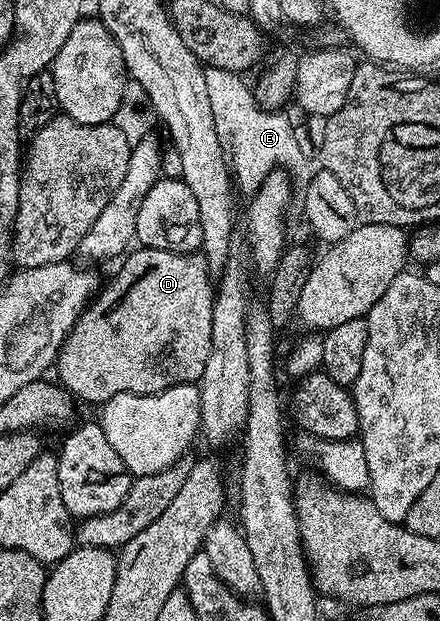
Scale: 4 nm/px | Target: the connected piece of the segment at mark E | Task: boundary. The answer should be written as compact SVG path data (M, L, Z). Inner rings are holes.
M204 68L208 100L216 126L224 130L228 139L231 173L239 191L254 193L273 169L281 168L290 174L293 185L304 190L312 173L307 153L300 148L293 135L285 111L263 110L255 100L254 91L244 82L242 74L227 69Z

